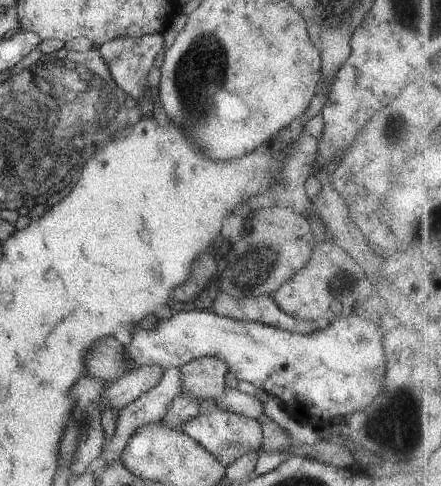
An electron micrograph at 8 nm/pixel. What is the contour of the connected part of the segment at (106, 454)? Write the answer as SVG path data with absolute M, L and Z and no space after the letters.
M179 367L167 368L155 387L148 389L136 398L136 400L123 406L118 415L114 434L109 439L105 439L105 443L103 444L103 451L101 453L103 454L104 460L107 463L111 463L120 459L121 453L125 449L126 444L128 444L129 438L139 429L139 426L160 421L167 411L169 402L176 395L180 394L180 390L181 372Z

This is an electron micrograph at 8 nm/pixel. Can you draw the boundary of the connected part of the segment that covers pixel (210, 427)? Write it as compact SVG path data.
M216 408L211 414L197 414L193 419L183 424L181 428L194 441L201 444L209 453L213 454L221 465L229 465L238 457L246 453L261 452L262 429L258 420L222 408Z

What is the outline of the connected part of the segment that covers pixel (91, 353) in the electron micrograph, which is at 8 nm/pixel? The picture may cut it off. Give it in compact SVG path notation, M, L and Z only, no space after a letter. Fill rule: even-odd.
M112 336L94 342L84 358L88 374L107 383L113 383L126 371L134 368L125 364L124 352L124 346Z

